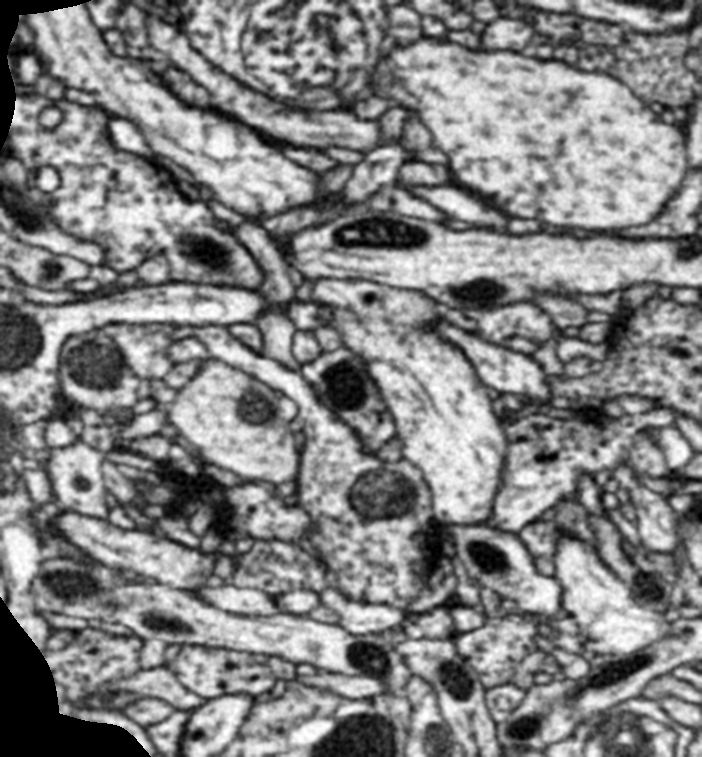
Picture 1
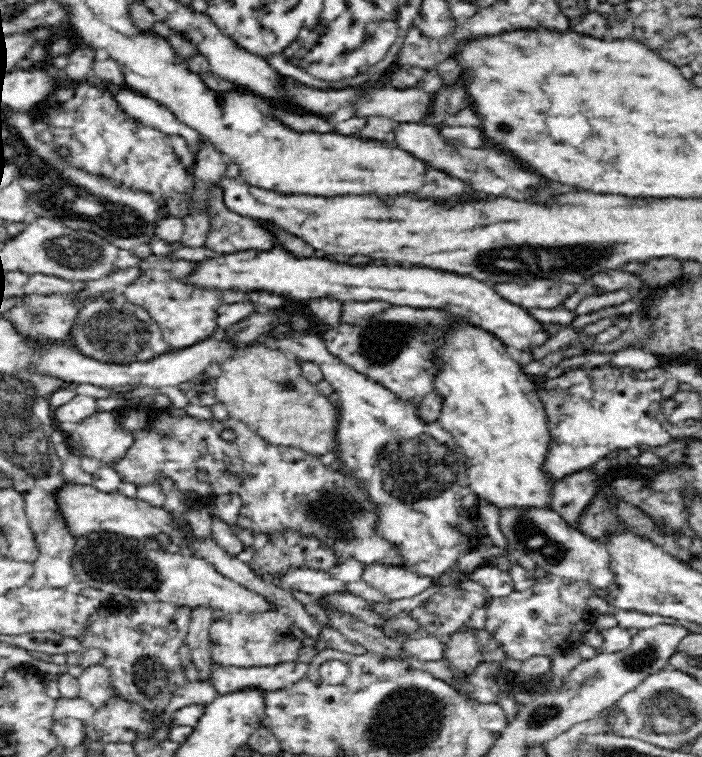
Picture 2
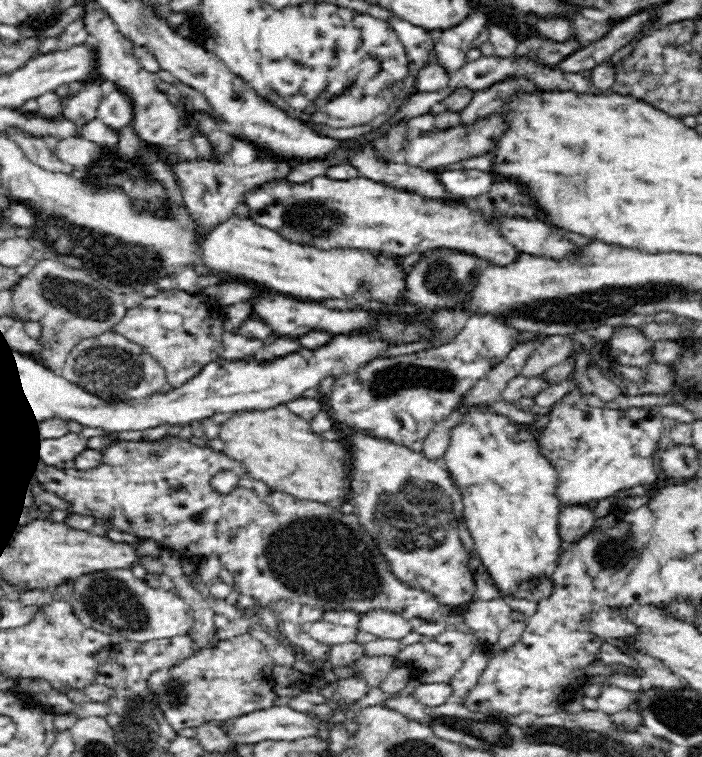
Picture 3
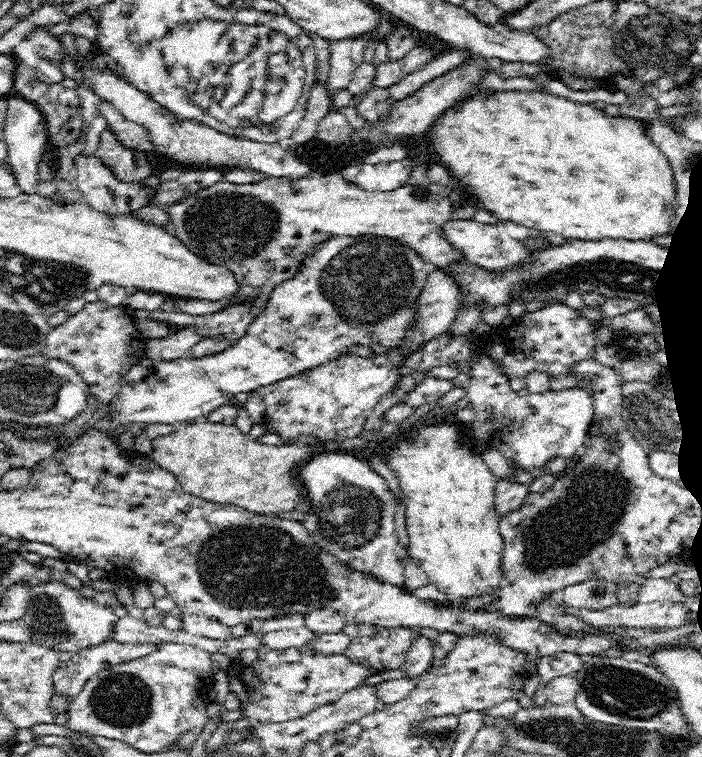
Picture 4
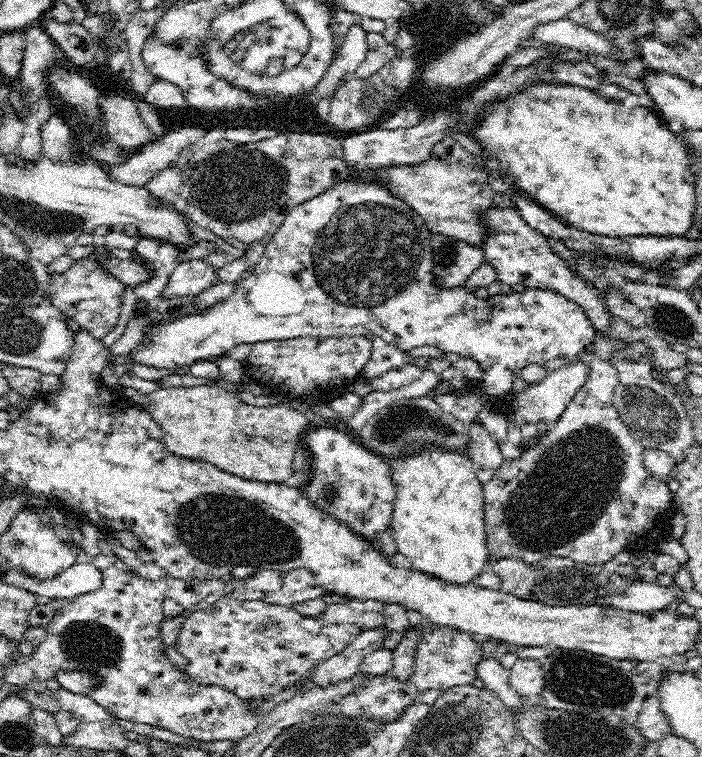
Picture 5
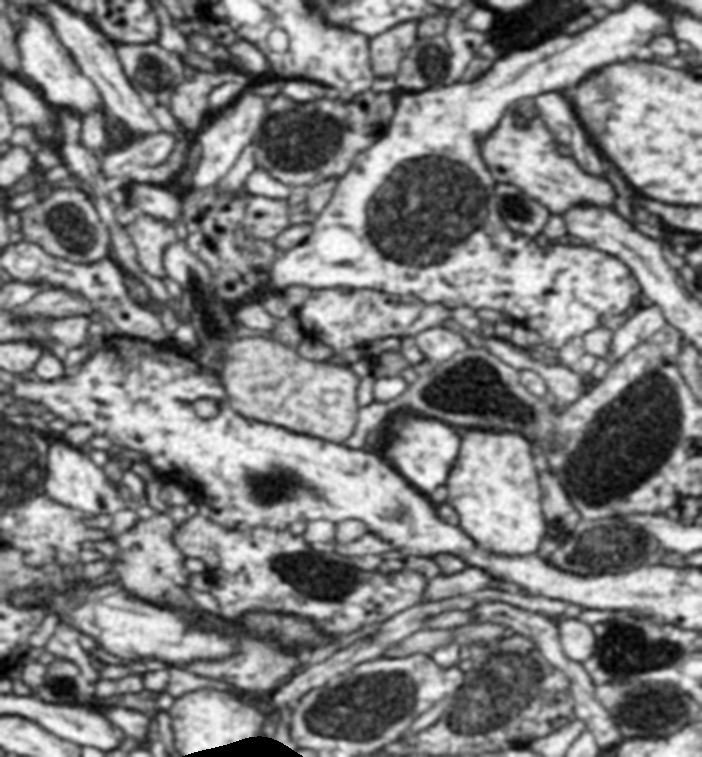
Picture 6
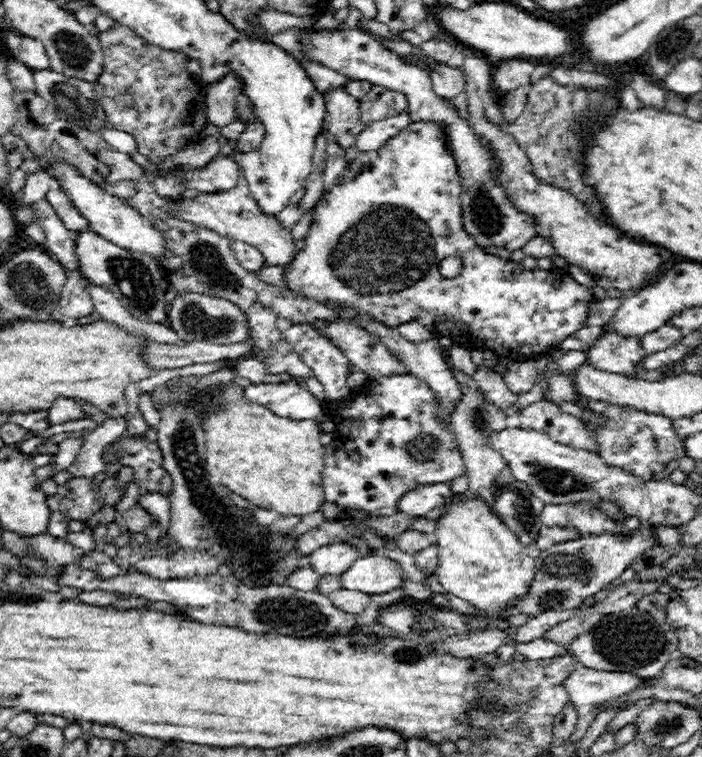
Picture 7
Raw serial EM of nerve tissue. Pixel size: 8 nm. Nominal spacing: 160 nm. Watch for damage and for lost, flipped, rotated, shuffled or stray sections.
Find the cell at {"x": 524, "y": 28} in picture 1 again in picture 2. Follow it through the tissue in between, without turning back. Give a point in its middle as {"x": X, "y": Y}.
{"x": 530, "y": 9}

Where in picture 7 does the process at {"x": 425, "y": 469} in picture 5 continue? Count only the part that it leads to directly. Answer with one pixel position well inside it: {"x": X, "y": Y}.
{"x": 481, "y": 560}

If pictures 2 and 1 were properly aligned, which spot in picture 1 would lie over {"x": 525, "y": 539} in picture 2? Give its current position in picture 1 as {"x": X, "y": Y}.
{"x": 486, "y": 570}

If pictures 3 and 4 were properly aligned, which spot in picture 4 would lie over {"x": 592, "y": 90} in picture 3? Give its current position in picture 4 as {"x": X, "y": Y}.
{"x": 500, "y": 79}

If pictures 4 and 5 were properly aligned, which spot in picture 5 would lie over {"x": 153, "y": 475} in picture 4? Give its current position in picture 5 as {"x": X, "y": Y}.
{"x": 143, "y": 428}

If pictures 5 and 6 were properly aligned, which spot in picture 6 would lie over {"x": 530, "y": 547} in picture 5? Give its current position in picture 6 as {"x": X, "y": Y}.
{"x": 587, "y": 510}

